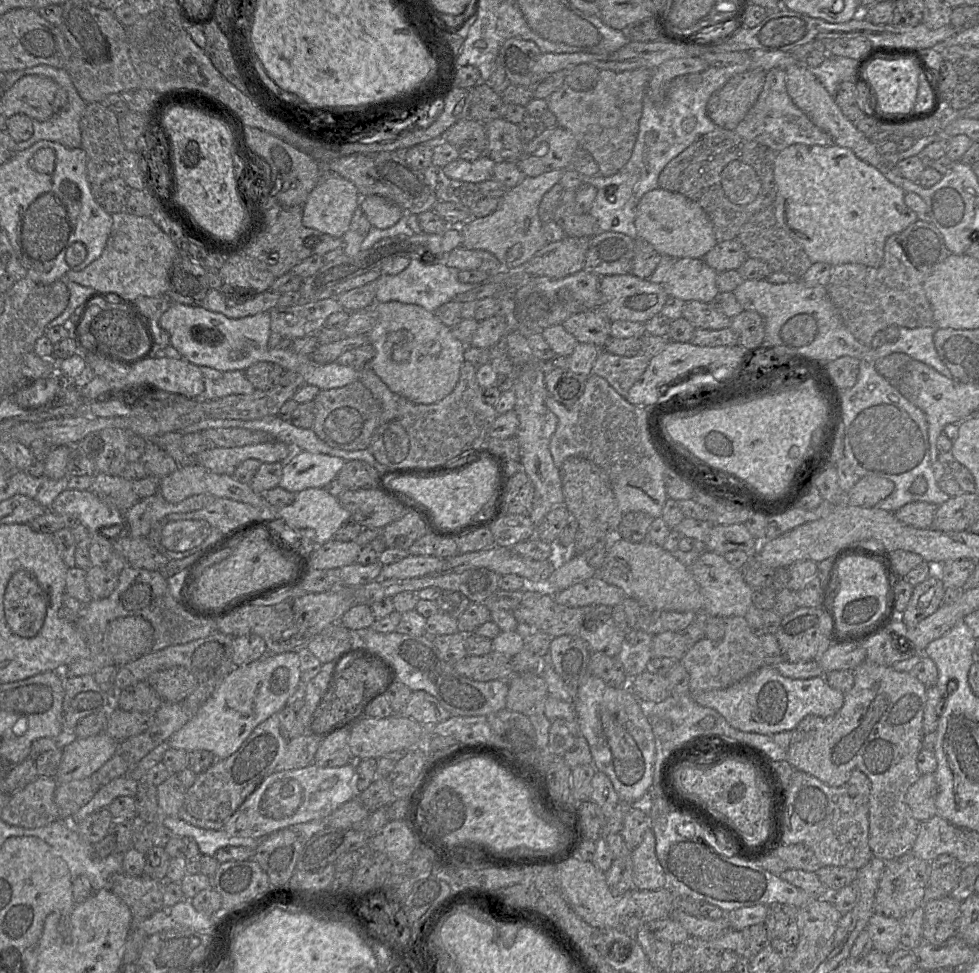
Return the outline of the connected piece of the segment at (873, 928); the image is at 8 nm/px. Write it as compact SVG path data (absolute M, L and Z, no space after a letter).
M873 914L867 923L874 950L890 954L900 947L901 923L893 917Z

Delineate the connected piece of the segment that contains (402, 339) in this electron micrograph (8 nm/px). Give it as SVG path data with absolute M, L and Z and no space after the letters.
M398 301L375 303L375 325L369 333L369 343L374 347L372 370L389 389L407 400L423 405L437 403L450 394L457 385L465 361L466 344L455 338L451 328L445 326L434 314L415 304Z

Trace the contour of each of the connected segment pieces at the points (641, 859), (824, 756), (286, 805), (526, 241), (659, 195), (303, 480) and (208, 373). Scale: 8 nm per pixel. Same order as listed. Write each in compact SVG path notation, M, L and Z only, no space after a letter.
M649 828L641 843L631 850L633 885L639 890L659 890L667 887L665 872L656 857L655 836Z
M864 661L853 670L854 685L844 695L844 704L841 709L831 717L807 716L805 717L794 730L789 747L786 751L786 760L795 769L807 774L810 774L822 782L839 787L844 785L851 777L854 771L861 771L870 781L869 794L869 846L872 851L872 856L880 858L884 861L890 861L899 858L907 853L911 853L915 840L919 833L920 822L913 817L911 811L906 804L906 793L909 787L914 784L921 773L917 766L918 753L922 750L922 740L925 735L923 730L923 717L926 705L926 690L927 687L921 683L911 672L899 672L891 666L881 666L869 661Z
M281 779L273 783L264 793L260 803L260 814L272 820L293 816L304 800L304 789L295 779Z
M552 170L535 177L524 177L519 184L509 188L493 213L482 218L470 218L459 227L461 246L492 253L506 271L519 270L547 244L543 222L539 217L539 205L543 196L560 182L563 171Z
M657 188L645 193L635 217L637 238L651 244L662 256L702 259L718 242L714 227L701 206L682 194Z
M295 451L283 464L278 486L295 494L308 488L324 488L337 478L345 463L327 454Z
M200 367L204 378L203 399L216 400L231 395L248 395L256 389L245 377L244 371L219 371Z

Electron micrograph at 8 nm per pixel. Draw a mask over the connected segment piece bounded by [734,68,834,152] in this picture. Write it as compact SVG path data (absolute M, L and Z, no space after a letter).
M773 68L766 72L763 89L755 104L734 131L742 138L766 145L779 152L792 144L831 146L832 138L818 128L791 100L786 90L784 69Z

